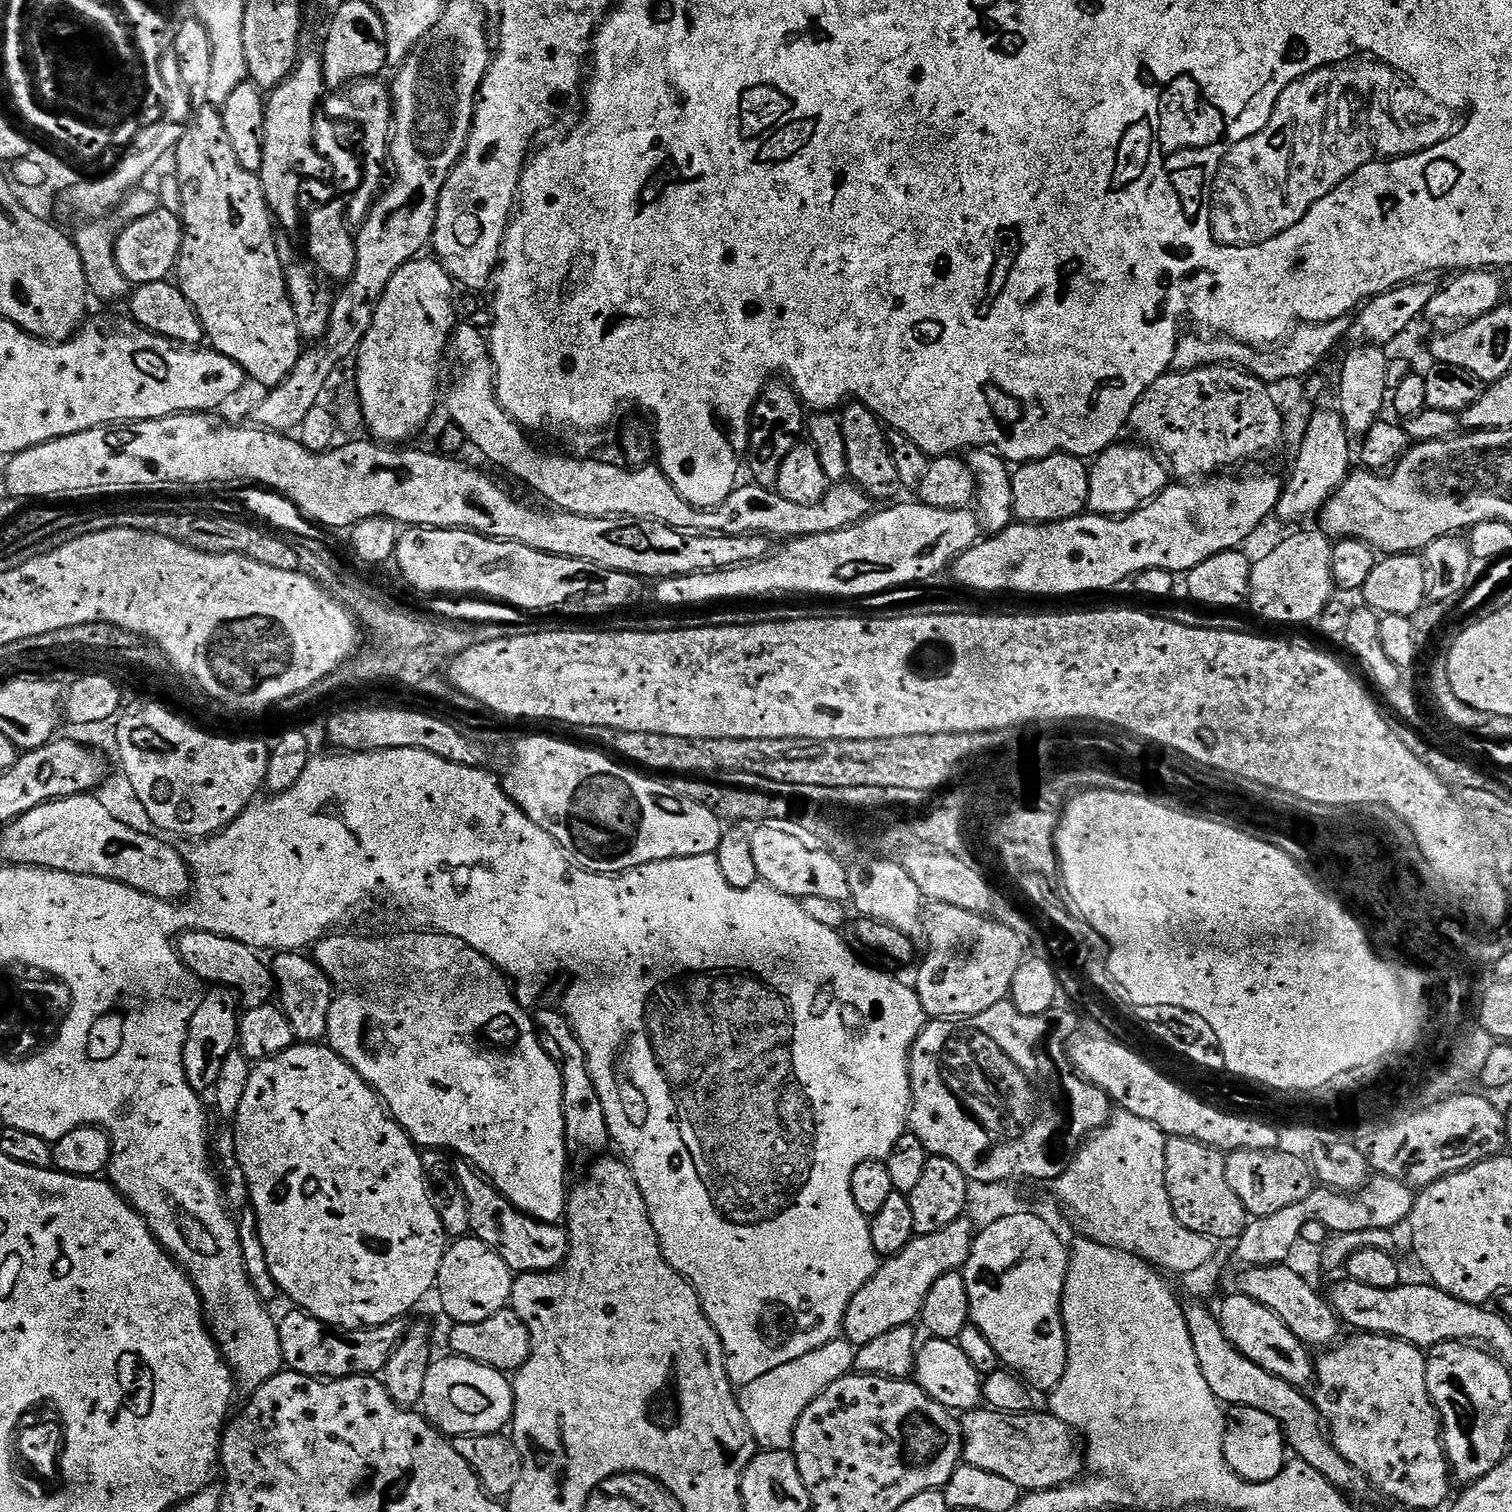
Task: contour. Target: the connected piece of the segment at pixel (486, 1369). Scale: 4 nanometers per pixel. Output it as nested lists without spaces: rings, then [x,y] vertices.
[[[449,1355],[448,1360],[437,1359],[428,1367],[426,1386],[420,1399],[423,1415],[429,1424],[436,1425],[445,1436],[473,1436],[474,1434],[503,1433],[512,1422],[512,1382],[505,1373],[494,1370],[490,1366],[482,1366],[478,1362],[464,1360],[460,1356]]]

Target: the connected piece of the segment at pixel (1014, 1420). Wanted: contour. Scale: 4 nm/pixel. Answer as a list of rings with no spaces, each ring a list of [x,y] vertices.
[[[981,1406],[975,1412],[963,1413],[963,1463],[1002,1474],[1025,1493],[1062,1488],[1081,1479],[1086,1460],[1077,1437],[1051,1410],[1043,1411],[997,1412]]]

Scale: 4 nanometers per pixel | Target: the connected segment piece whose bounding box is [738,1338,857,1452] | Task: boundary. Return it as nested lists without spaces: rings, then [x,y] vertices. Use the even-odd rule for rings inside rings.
[[[846,1339],[831,1340],[826,1342],[826,1346],[818,1346],[818,1350],[802,1354],[802,1358],[794,1358],[794,1362],[786,1362],[786,1366],[777,1366],[770,1370],[770,1374],[762,1374],[762,1378],[739,1389],[740,1409],[742,1414],[746,1414],[746,1422],[761,1449],[770,1452],[791,1449],[794,1430],[810,1402],[814,1402],[814,1398],[818,1398],[830,1385],[855,1369],[856,1349],[857,1345]]]

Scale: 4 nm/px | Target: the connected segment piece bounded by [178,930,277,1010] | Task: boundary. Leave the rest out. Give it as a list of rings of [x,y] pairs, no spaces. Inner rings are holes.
[[[195,930],[182,932],[178,937],[178,951],[182,962],[201,982],[208,986],[219,986],[228,989],[229,992],[235,995],[241,1009],[257,1008],[258,1006],[269,1003],[277,991],[276,978],[272,974],[269,961],[267,959],[263,960],[260,957],[263,955],[257,949],[246,946],[234,938],[226,938],[218,934],[197,932]]]

